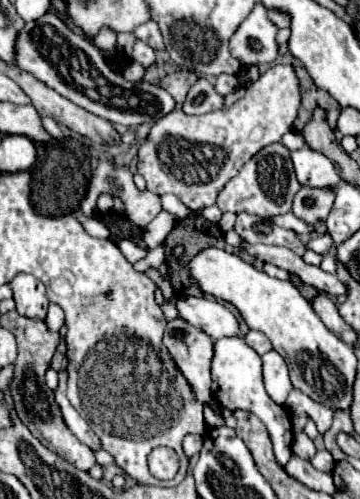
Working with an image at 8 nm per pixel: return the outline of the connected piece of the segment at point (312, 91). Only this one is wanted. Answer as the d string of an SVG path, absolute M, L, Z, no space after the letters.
M299 61L293 63L293 69L295 69L295 75L297 75L297 79L299 79L299 87L301 87L301 107L299 107L297 119L295 119L295 123L293 123L295 131L301 131L301 129L303 129L303 125L311 119L311 113L313 113L315 107L325 109L329 127L335 129L335 123L337 123L337 119L339 119L339 113L341 113L339 103L337 103L327 91L321 91L321 89L315 87L313 79L309 77L309 73L305 71L305 67L303 67Z

